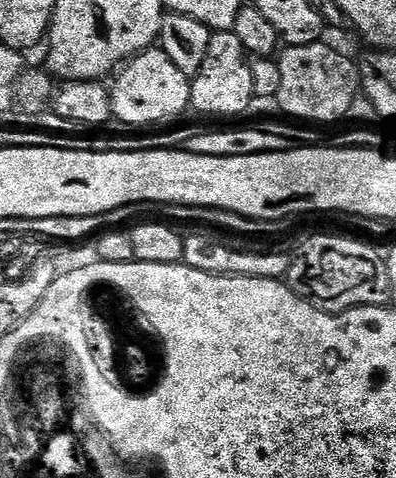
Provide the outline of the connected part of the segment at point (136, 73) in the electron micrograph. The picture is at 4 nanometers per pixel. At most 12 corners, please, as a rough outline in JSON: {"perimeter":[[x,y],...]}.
{"perimeter":[[161,48],[110,87],[125,125],[159,126],[191,105],[191,79]]}

